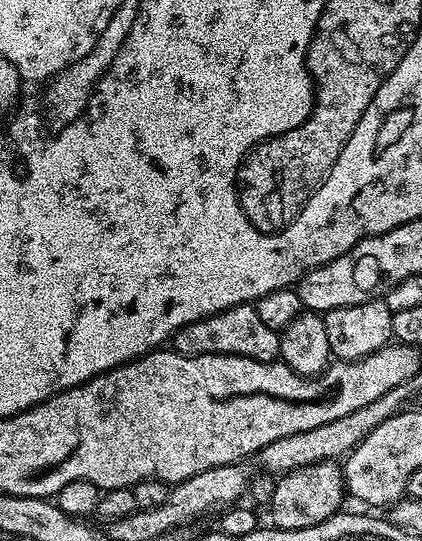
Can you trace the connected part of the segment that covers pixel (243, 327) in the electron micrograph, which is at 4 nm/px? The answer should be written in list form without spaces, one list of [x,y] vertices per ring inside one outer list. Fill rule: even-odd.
[[[252,304],[231,306],[229,310],[186,324],[172,335],[170,346],[177,354],[191,358],[203,354],[233,354],[263,362],[274,362],[280,358],[280,334],[262,321]]]

